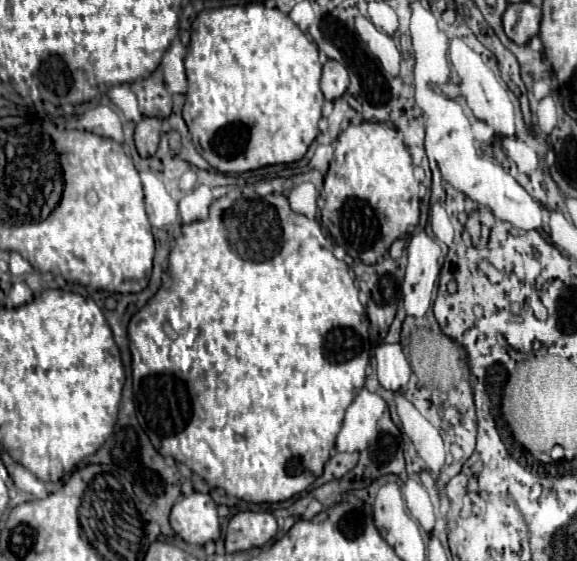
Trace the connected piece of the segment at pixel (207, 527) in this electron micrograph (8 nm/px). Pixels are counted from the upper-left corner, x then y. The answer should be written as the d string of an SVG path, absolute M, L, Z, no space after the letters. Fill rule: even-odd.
M191 493L181 497L171 509L171 527L187 543L205 545L221 535L217 505L209 495Z

